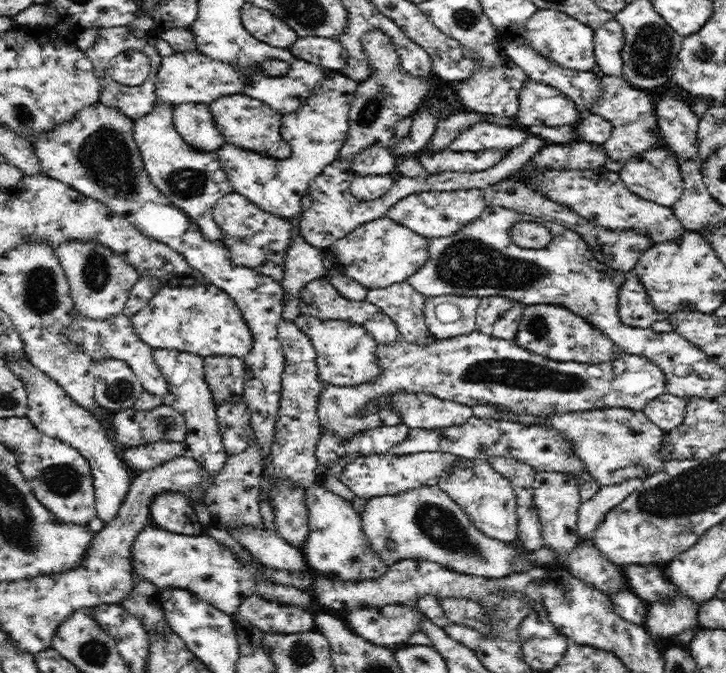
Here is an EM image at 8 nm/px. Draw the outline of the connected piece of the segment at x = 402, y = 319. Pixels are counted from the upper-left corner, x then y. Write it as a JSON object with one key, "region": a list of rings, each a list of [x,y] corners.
{"region":[[[407,281],[387,288],[372,288],[365,298],[379,306],[395,323],[400,336],[410,342],[424,344],[431,338],[423,314],[425,298]]]}

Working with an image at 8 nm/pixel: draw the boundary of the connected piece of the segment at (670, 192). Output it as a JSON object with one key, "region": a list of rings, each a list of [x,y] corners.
{"region":[[[664,147],[641,152],[640,155],[627,160],[620,173],[622,180],[632,192],[665,207],[672,207],[682,196],[685,187],[679,158],[674,152]]]}

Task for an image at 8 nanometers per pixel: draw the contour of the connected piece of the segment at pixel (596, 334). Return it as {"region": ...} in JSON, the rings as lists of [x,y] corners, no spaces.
{"region":[[[559,304],[525,305],[522,322],[515,338],[518,344],[561,362],[602,364],[620,358],[625,352],[602,329],[586,318]]]}

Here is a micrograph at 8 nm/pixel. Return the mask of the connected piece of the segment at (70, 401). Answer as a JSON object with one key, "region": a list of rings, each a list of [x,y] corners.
{"region":[[[32,365],[10,366],[13,372],[23,380],[28,392],[29,407],[27,417],[32,424],[44,434],[63,440],[77,448],[80,454],[89,462],[95,488],[95,503],[97,516],[110,522],[120,508],[132,480],[128,466],[119,456],[117,443],[108,439],[106,428],[100,423],[100,418],[64,391],[54,379]]]}

